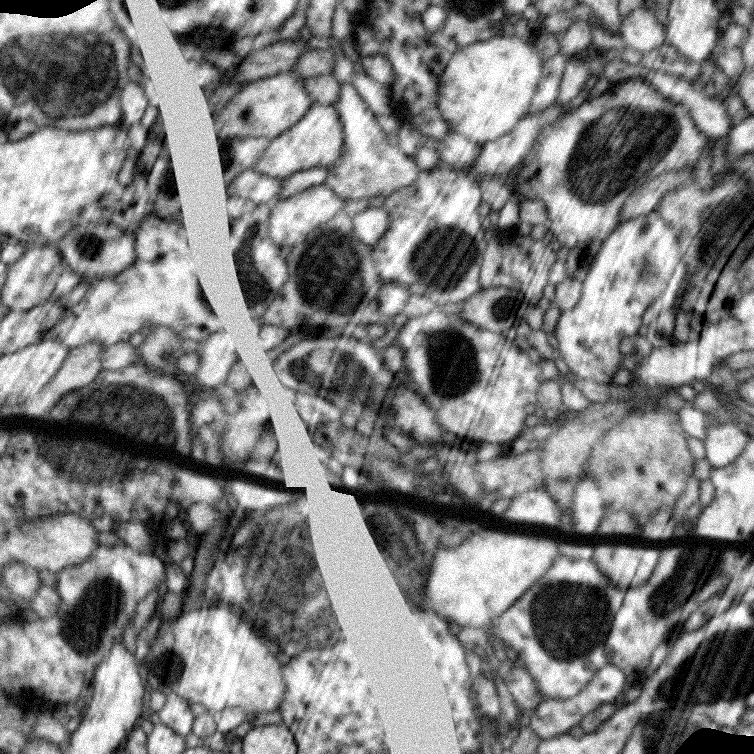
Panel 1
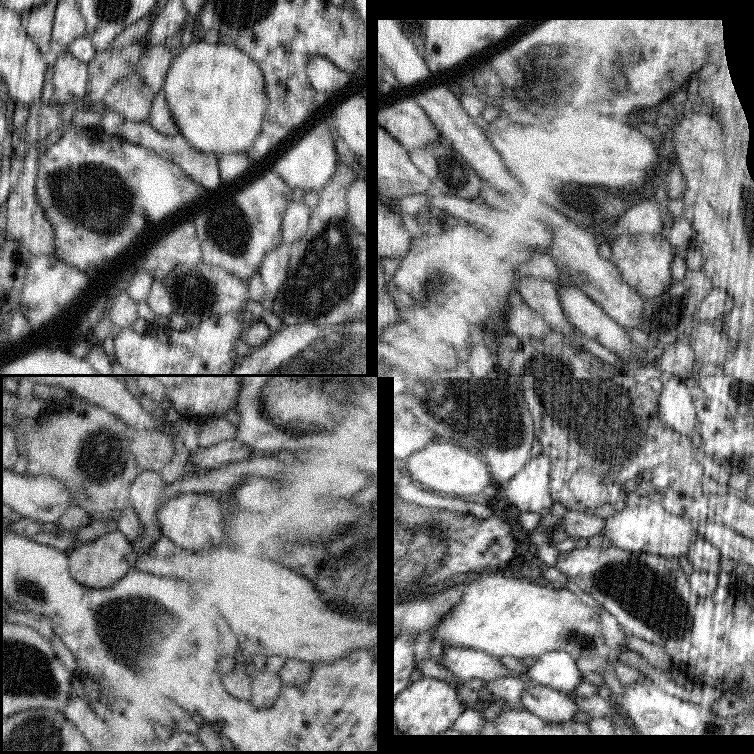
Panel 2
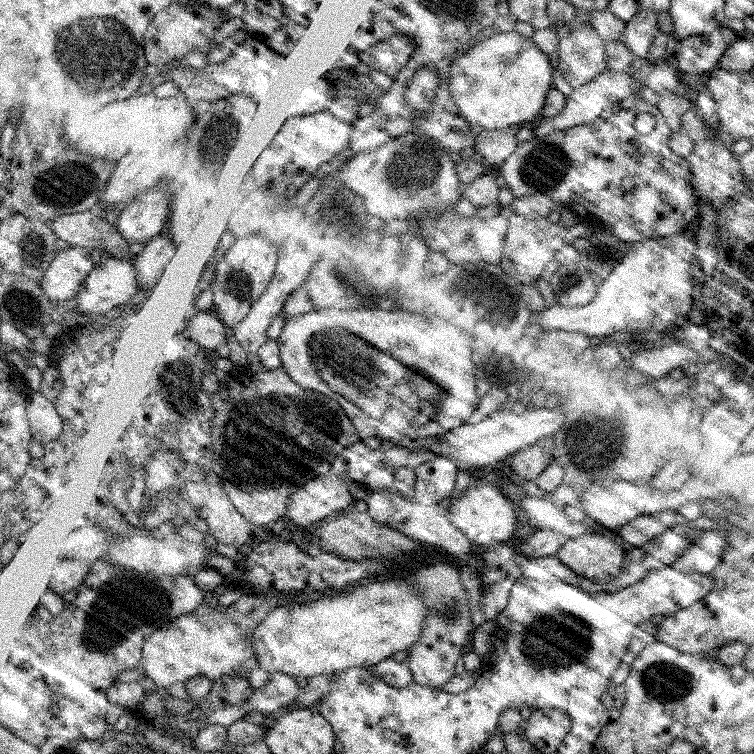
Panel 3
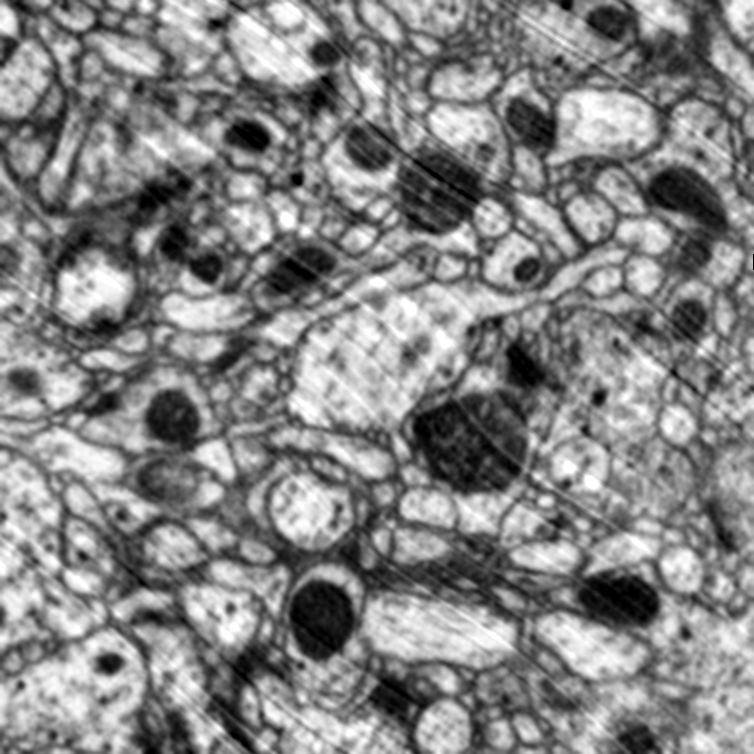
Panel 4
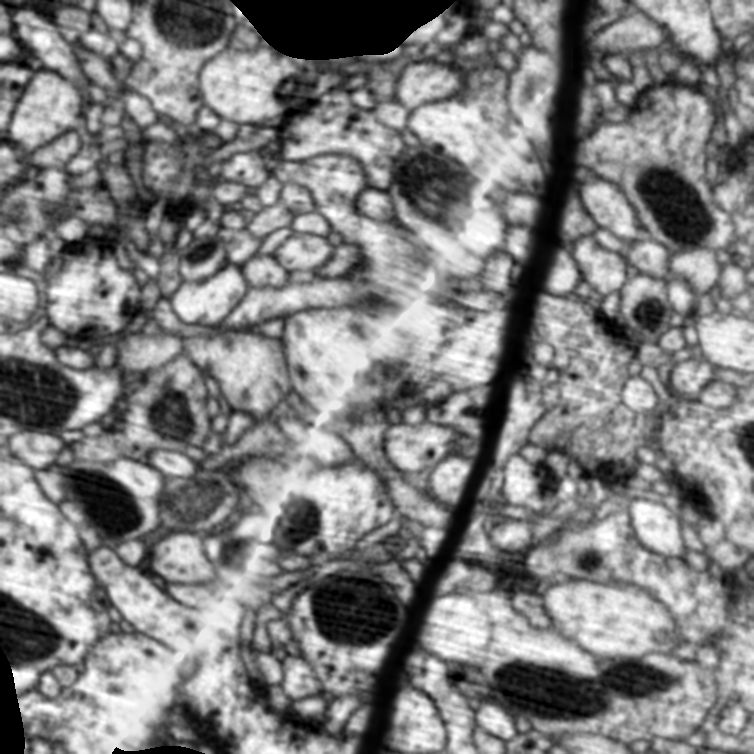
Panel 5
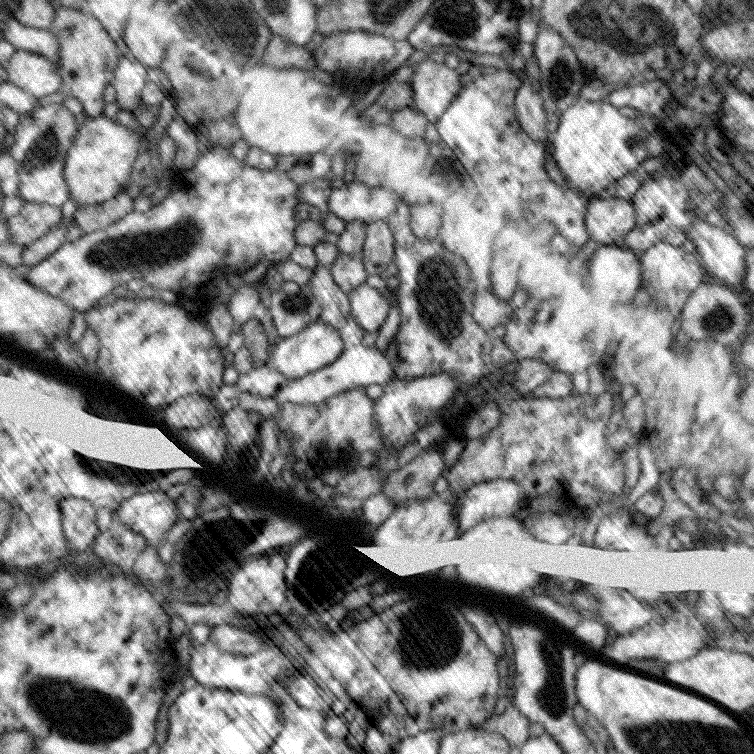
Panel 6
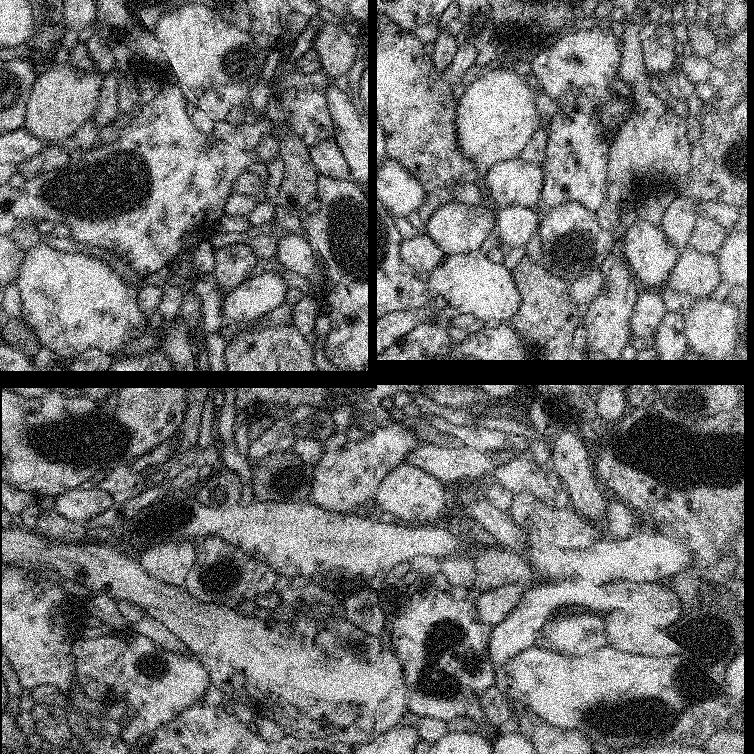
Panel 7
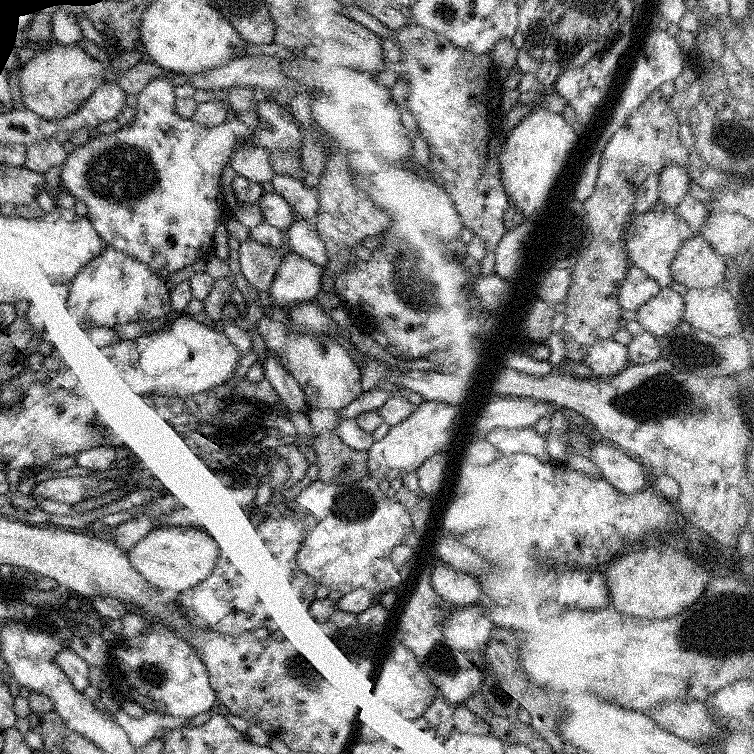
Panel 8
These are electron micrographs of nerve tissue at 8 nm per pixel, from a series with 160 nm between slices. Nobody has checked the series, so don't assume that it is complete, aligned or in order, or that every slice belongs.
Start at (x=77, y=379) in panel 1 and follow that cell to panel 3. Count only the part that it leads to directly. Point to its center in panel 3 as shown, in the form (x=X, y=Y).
(x=159, y=255)

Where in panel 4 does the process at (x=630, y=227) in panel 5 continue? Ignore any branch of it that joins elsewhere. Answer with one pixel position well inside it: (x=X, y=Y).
(x=609, y=180)

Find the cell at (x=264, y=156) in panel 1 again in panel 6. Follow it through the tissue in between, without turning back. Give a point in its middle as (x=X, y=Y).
(x=481, y=124)

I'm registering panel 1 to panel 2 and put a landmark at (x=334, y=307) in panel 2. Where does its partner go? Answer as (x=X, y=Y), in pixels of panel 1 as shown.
(x=332, y=312)

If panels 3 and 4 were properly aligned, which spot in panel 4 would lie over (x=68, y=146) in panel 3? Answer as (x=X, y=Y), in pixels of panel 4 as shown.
(x=677, y=145)

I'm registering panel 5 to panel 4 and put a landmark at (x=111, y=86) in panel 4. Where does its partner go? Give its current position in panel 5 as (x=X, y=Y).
(x=121, y=117)

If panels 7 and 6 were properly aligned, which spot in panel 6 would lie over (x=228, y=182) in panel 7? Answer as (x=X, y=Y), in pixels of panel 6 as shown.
(x=290, y=224)

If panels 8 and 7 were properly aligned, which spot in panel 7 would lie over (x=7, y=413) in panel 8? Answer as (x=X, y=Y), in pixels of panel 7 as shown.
(x=13, y=433)

